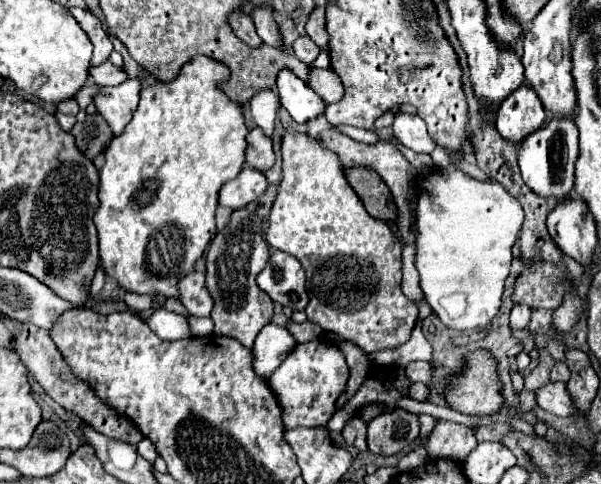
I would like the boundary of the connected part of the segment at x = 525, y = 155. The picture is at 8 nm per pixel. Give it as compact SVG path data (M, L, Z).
M548 118L534 134L528 134L520 144L518 164L524 182L540 196L568 198L574 188L574 164L578 158L578 128L572 118Z

